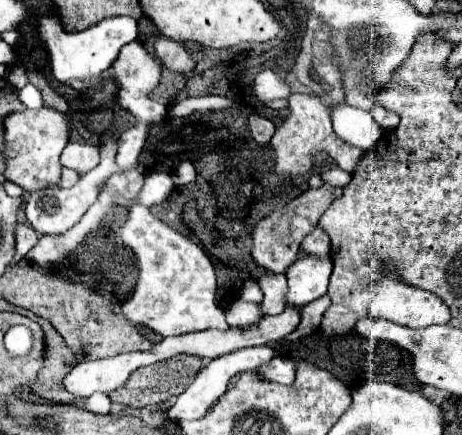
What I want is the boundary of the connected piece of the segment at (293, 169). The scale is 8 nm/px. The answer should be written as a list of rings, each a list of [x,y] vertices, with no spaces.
[[[292,94],[288,100],[288,110],[290,114],[286,120],[276,128],[270,144],[276,152],[276,174],[286,174],[286,176],[298,176],[306,174],[312,166],[312,154],[318,150],[328,152],[336,164],[346,170],[348,174],[356,172],[356,166],[360,164],[360,158],[366,154],[362,148],[356,148],[342,138],[336,136],[332,130],[332,108],[324,104],[320,96],[310,96],[310,94]]]

